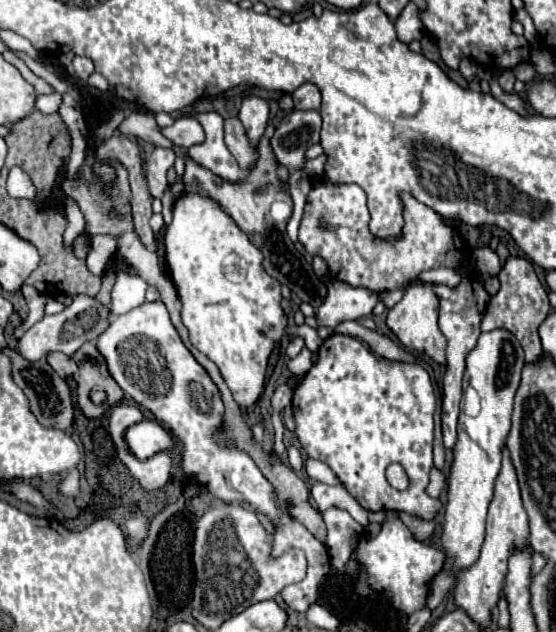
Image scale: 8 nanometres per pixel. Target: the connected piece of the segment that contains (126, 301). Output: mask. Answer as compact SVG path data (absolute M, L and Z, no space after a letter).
M121 270L117 274L117 282L115 282L115 288L111 294L109 318L121 316L121 314L129 312L131 308L137 308L139 304L143 304L145 290L147 290L147 282L141 276L129 274L127 270Z

